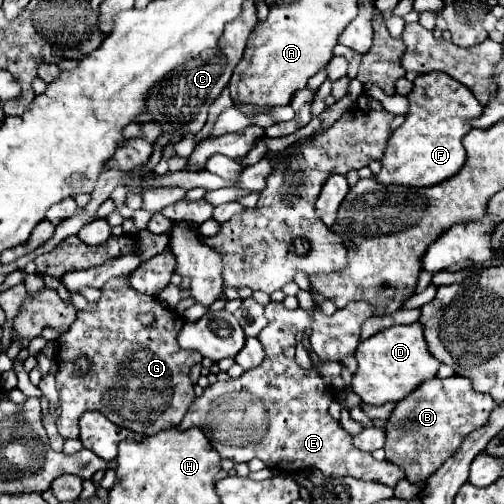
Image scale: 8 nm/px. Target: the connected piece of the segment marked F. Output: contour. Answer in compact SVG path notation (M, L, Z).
M439 71L417 75L407 99L411 105L409 113L405 115L405 123L391 133L381 159L381 173L375 179L379 183L429 187L449 179L465 165L461 139L471 129L469 121L479 117L483 107L465 85Z

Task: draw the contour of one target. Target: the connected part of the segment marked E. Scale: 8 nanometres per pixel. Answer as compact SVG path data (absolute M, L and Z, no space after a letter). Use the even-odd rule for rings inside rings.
M365 301L349 303L333 315L321 313L319 307L313 307L311 311L301 307L289 311L283 303L269 303L265 307L269 325L257 337L267 353L263 363L245 371L239 379L217 381L215 385L209 385L205 393L193 401L179 429L201 427L219 455L237 463L247 463L253 457L259 457L269 469L283 473L315 467L325 477L349 475L355 479L379 481L395 487L405 473L395 463L387 459L377 461L371 457L371 453L363 453L353 447L351 435L328 413L329 403L335 399L335 393L325 385L319 373L323 363L339 361L355 353L355 347L361 339L361 325L371 315L373 305ZM305 329L311 333L311 349L321 359L313 365L313 369L303 369L295 359L297 333L303 333ZM257 423L265 423L267 427L259 427Z

